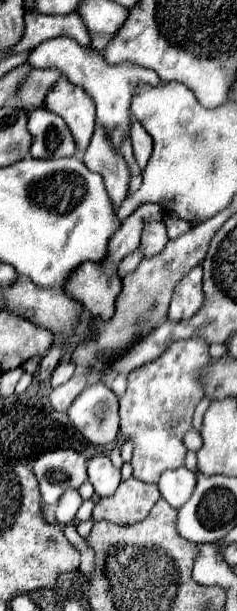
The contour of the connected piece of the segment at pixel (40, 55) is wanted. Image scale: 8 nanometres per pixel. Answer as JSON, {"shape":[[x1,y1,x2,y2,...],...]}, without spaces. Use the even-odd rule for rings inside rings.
{"shape":[[51,38,51,40,41,42,37,48,31,50,27,64,33,68,57,68,63,76,69,78,71,84,81,86,93,98,93,102,97,106,97,124,105,126,105,130,111,138,111,144,117,150,121,146,123,136,129,134,129,118,131,118,129,104,131,104,131,96,133,96,135,86,139,82,149,84,149,86,157,86,161,82,153,70,145,70,145,68,133,66,133,64,111,66,103,60,101,52,91,50,91,48,83,48,77,42,73,42,71,38]]}

